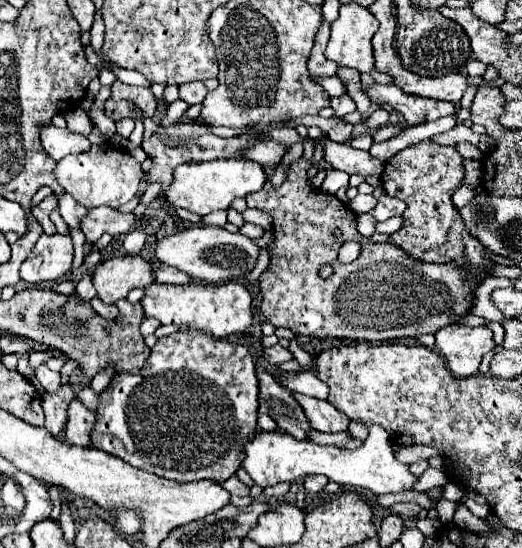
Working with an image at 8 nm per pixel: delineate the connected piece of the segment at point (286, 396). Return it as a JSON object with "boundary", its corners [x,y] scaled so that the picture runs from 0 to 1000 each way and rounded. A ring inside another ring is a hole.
{"boundary":[[[492,677],[496,688],[496,754],[515,757],[538,786],[561,794],[565,801],[584,801],[592,768],[577,746],[577,739],[561,728],[561,721],[542,710],[515,677]]]}

